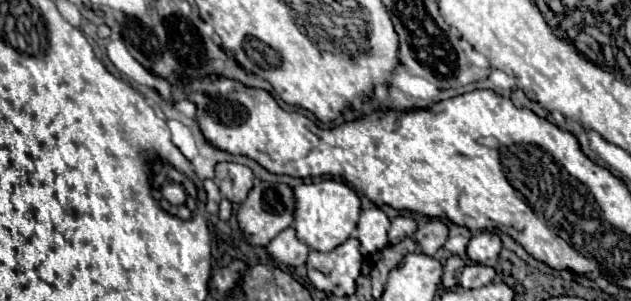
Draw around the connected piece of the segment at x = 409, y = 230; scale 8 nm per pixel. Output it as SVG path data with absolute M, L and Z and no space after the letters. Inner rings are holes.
M398 216L392 220L392 226L390 226L390 232L388 232L388 238L390 238L390 244L398 244L402 242L404 238L412 236L416 230L416 222L408 216Z

